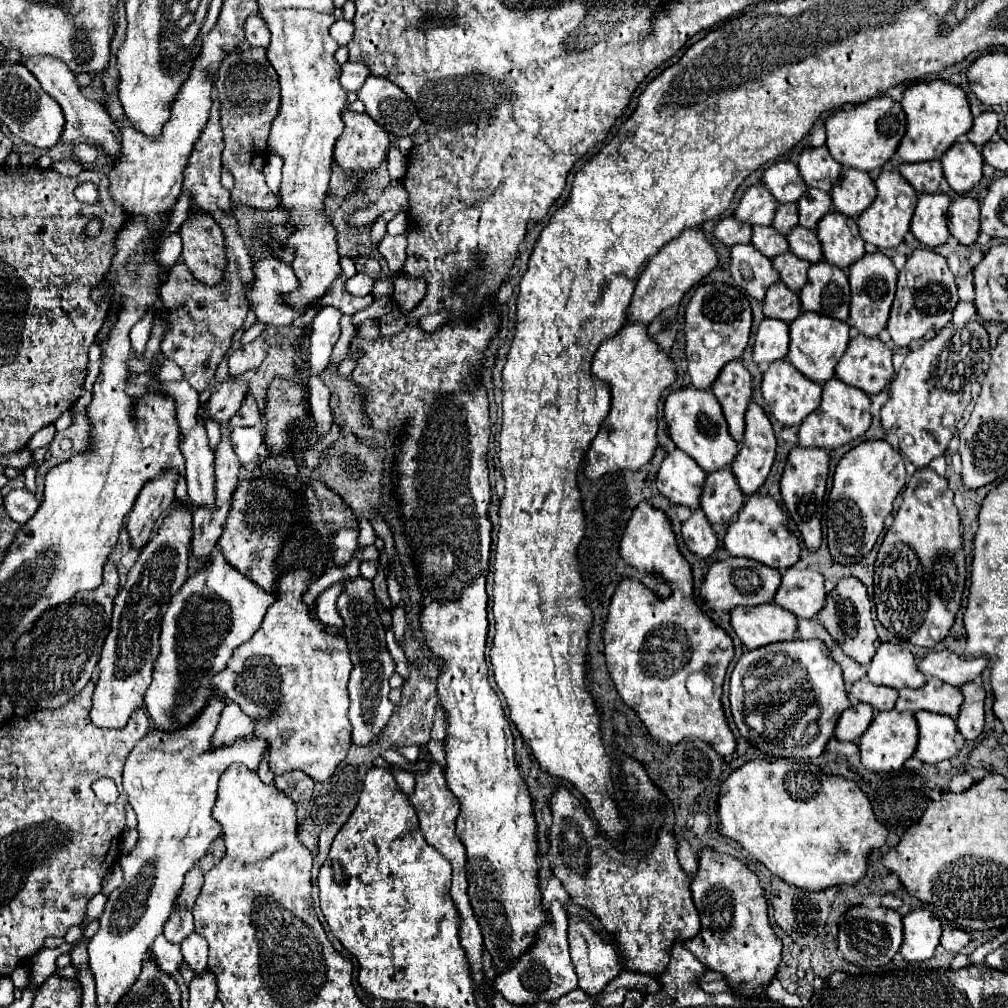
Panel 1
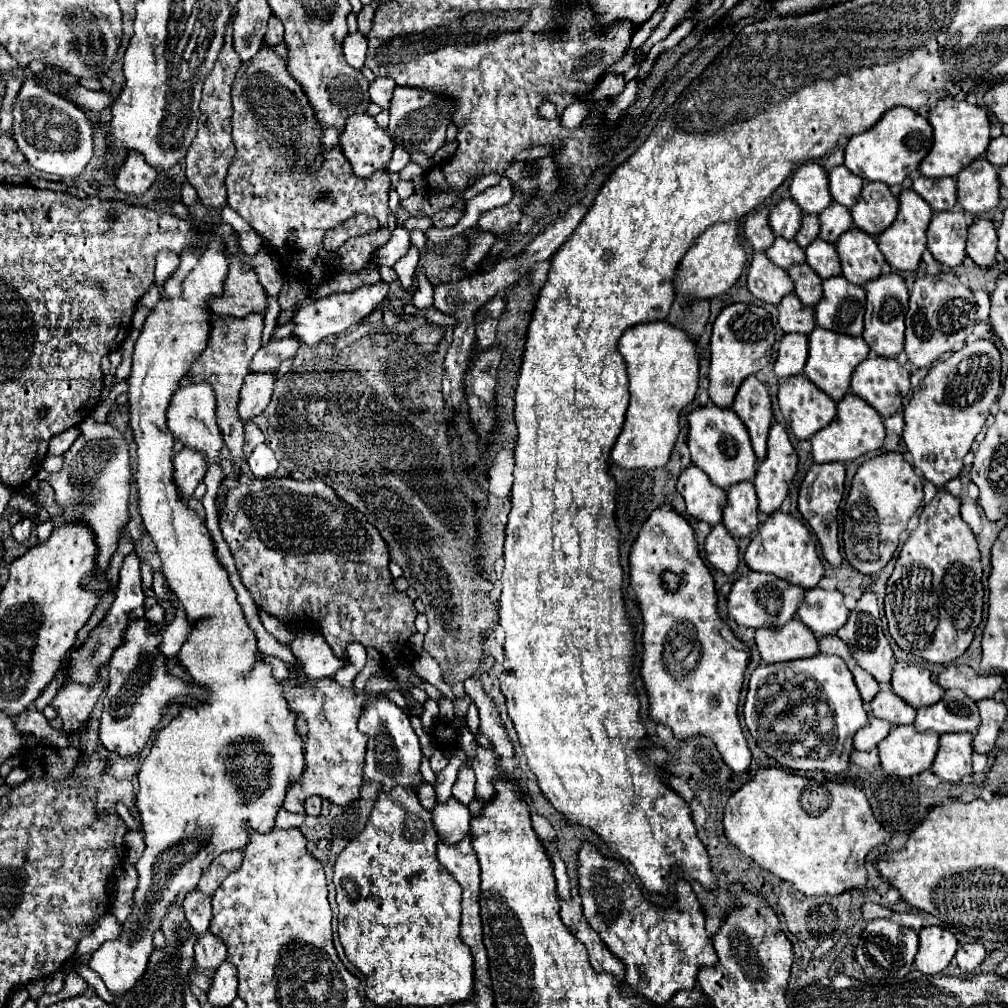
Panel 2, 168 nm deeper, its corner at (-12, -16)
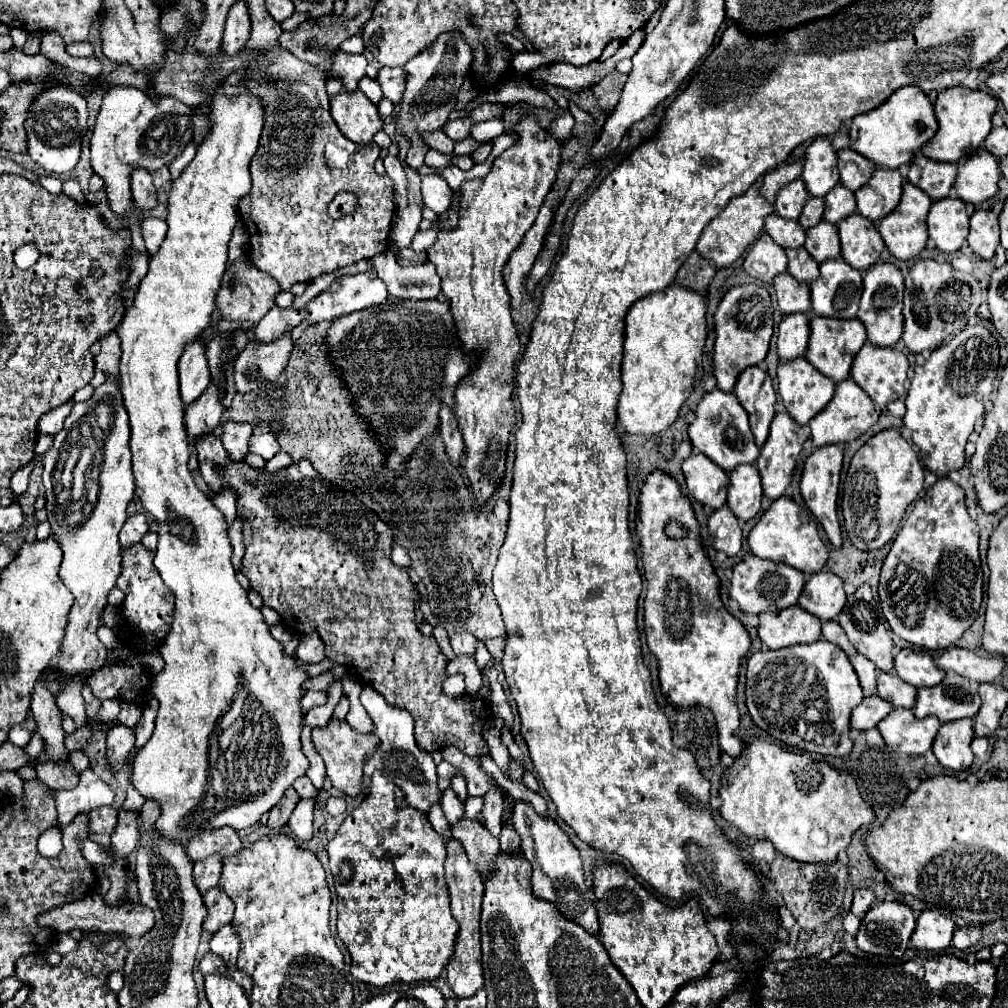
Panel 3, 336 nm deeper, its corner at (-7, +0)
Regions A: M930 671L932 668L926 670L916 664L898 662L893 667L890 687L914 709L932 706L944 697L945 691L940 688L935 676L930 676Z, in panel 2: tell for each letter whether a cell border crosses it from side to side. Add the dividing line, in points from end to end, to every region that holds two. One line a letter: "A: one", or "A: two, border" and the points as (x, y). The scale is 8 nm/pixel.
A: one

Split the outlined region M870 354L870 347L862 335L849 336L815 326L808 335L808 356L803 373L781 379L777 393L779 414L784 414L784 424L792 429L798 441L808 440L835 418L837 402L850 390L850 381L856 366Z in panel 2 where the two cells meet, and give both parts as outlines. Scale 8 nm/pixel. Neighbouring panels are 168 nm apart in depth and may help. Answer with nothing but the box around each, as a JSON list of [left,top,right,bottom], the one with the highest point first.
[[803,325,870,403],[777,373,837,440]]

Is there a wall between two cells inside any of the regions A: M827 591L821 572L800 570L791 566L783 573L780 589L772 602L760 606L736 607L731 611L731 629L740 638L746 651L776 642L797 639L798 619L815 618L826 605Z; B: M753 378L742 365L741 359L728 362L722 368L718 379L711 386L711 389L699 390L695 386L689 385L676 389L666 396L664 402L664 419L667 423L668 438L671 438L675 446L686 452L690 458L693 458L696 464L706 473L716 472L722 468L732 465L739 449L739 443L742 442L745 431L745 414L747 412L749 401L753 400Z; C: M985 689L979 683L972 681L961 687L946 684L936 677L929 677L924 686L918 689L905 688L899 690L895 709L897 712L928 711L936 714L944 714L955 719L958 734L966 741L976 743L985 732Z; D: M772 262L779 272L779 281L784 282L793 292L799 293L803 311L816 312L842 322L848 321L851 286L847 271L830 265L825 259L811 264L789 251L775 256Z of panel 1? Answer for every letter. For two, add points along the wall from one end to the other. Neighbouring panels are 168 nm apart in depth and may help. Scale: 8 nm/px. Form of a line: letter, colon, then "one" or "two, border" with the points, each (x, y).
A: two, border (773, 600), (776, 604), (787, 609), (797, 619)
B: two, border (711, 389), (711, 392), (721, 406), (728, 432), (739, 442)
C: two, border (960, 687), (963, 699), (956, 719)
D: two, border (811, 264), (806, 271), (807, 279), (805, 284), (799, 292)

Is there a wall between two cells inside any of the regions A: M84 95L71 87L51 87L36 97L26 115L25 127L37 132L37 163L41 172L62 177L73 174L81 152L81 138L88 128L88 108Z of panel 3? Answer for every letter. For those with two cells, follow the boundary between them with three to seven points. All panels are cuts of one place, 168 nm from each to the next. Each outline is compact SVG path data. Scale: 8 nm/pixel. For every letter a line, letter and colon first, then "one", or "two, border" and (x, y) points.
A: one

